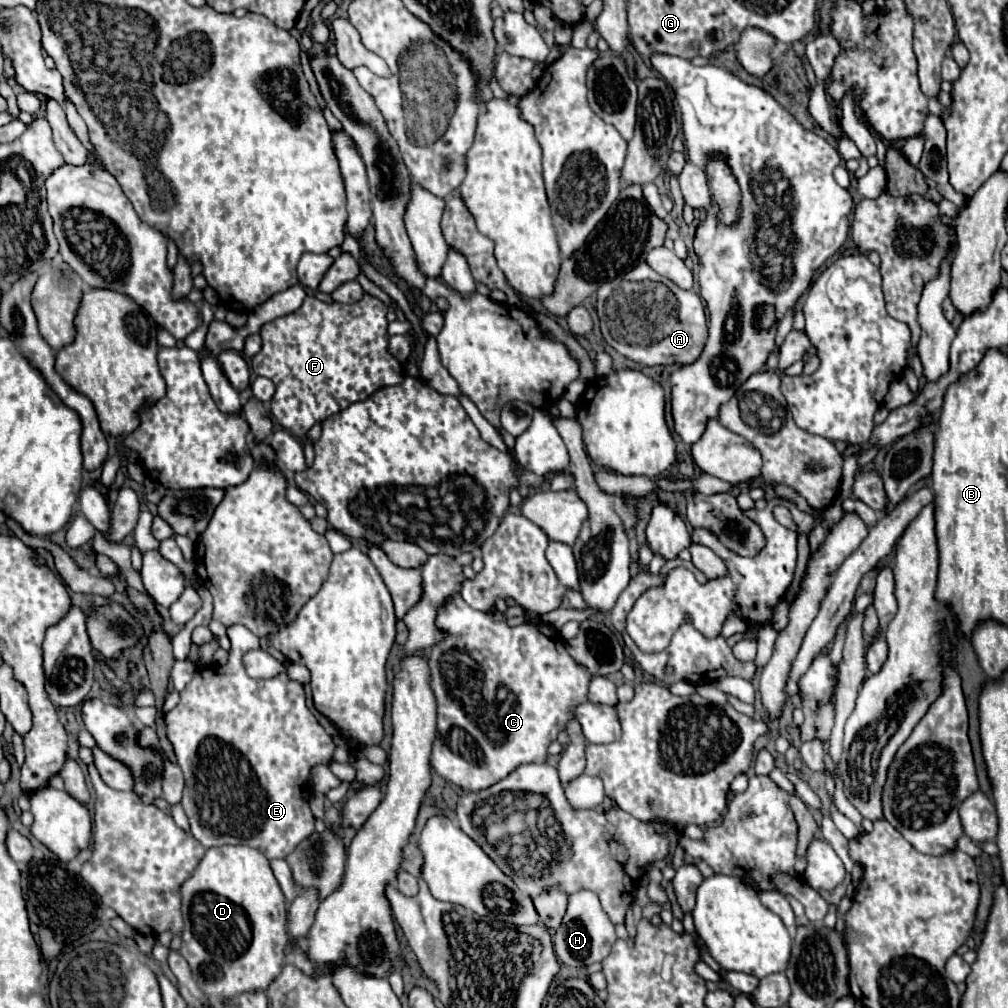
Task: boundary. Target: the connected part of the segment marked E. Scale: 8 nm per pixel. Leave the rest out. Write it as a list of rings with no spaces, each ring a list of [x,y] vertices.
[[[233,625],[227,629],[227,635],[231,637],[231,651],[229,651],[229,661],[225,665],[209,665],[211,669],[201,669],[193,675],[193,679],[187,683],[187,687],[179,693],[181,699],[179,703],[163,717],[165,721],[165,733],[167,739],[171,741],[175,755],[177,755],[177,763],[185,775],[185,789],[183,789],[183,799],[181,805],[185,809],[185,815],[189,819],[189,827],[191,827],[191,835],[203,845],[203,847],[217,847],[217,845],[247,845],[253,847],[257,851],[261,851],[267,859],[285,859],[299,841],[303,841],[305,837],[309,837],[309,833],[315,829],[315,817],[309,809],[309,799],[311,799],[311,785],[309,785],[309,771],[311,767],[315,767],[317,763],[331,763],[333,761],[333,753],[335,753],[335,743],[331,739],[331,735],[319,725],[319,721],[315,719],[315,715],[309,711],[307,707],[307,695],[301,683],[293,681],[287,677],[287,673],[281,673],[273,679],[253,679],[245,673],[245,665],[243,665],[243,655],[247,653],[247,641],[253,641],[253,633],[249,629],[245,629],[243,625]]]

